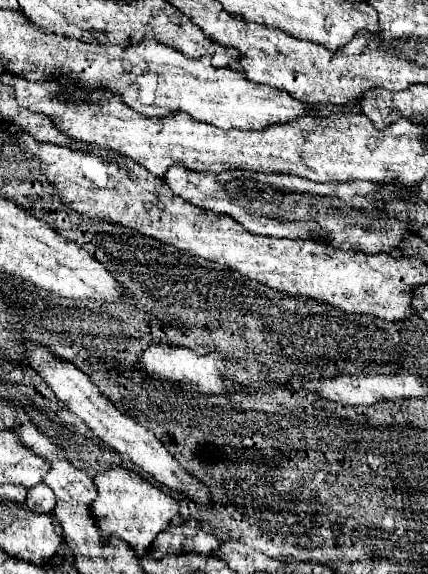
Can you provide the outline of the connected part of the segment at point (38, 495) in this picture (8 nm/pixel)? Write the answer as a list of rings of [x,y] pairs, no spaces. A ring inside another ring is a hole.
[[[40,483],[36,487],[32,487],[26,495],[26,507],[30,511],[36,511],[36,513],[50,513],[56,505],[56,499],[54,499],[54,493],[52,489],[48,489],[48,485]]]

